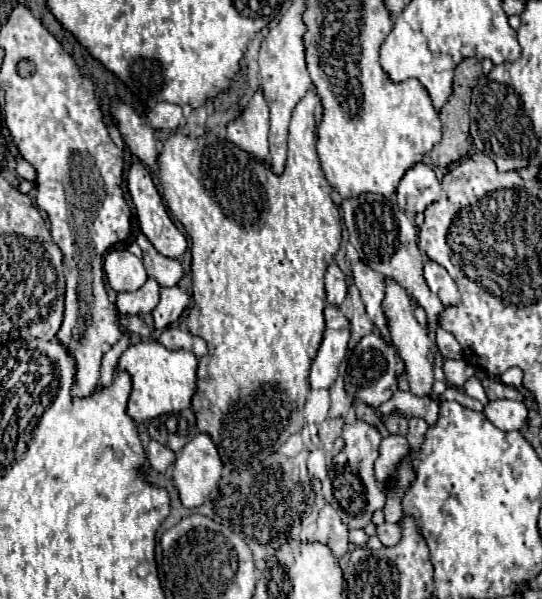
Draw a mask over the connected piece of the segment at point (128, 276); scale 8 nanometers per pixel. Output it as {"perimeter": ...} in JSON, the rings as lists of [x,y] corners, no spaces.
{"perimeter":[[[118,249],[118,251],[108,253],[104,261],[104,271],[106,271],[106,279],[110,287],[116,293],[136,291],[148,279],[142,261],[134,257],[128,249]]]}

